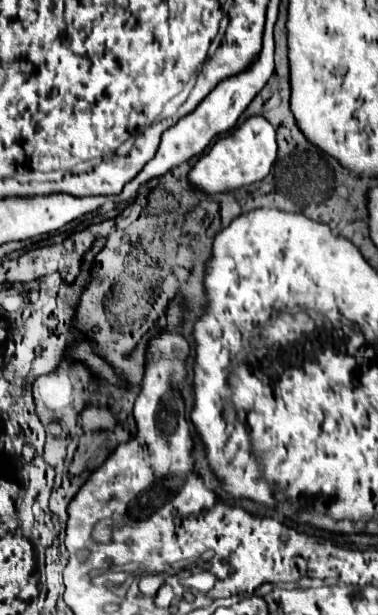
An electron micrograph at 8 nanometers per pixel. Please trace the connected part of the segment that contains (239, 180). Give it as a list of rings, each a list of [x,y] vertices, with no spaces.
[[[260,115],[246,119],[240,127],[236,127],[228,137],[218,139],[206,155],[198,159],[198,163],[192,167],[188,179],[192,187],[206,191],[206,193],[222,193],[230,189],[238,189],[242,185],[250,185],[254,181],[264,179],[272,163],[276,159],[276,131],[274,127]]]

